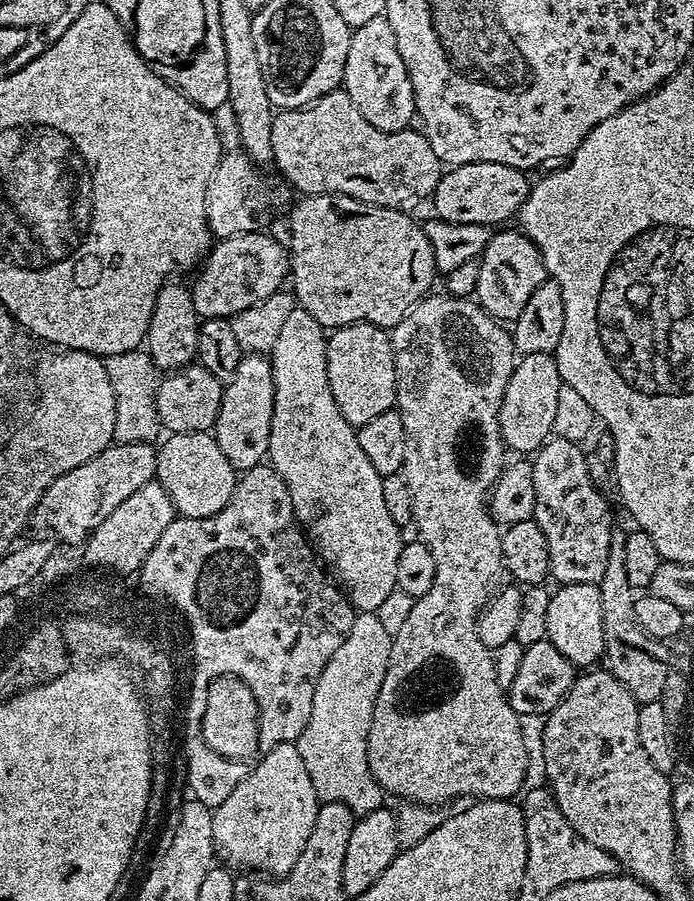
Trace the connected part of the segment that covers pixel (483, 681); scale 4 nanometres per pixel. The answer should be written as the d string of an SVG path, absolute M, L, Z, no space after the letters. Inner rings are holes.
M429 294L425 296L419 304L414 305L414 307L404 315L402 322L398 322L396 327L391 329L390 332L392 337L394 366L396 367L396 402L394 408L395 411L400 413L402 426L406 430L406 458L404 459L402 475L406 482L406 486L410 486L410 494L414 494L414 514L412 515L412 518L415 527L420 527L420 532L418 532L419 539L423 540L424 545L430 550L430 554L434 554L434 586L430 586L430 590L426 590L426 594L415 597L414 610L410 610L410 615L406 617L406 623L402 626L402 630L398 630L398 634L392 637L392 649L390 650L390 662L388 663L388 669L386 670L386 678L382 678L382 686L378 690L378 698L374 702L372 721L370 722L370 730L368 731L368 765L374 774L374 778L378 781L380 787L384 789L385 793L387 793L389 797L401 796L399 798L401 801L410 804L448 806L451 805L451 800L456 800L459 796L472 796L468 798L479 798L481 800L512 800L513 797L515 797L515 792L518 791L517 793L519 793L521 789L525 787L524 775L528 772L528 744L524 741L524 728L520 725L523 724L522 717L520 717L519 714L508 705L508 698L505 689L498 686L498 678L494 674L494 662L492 661L493 653L486 646L482 646L482 638L478 638L478 630L476 629L477 616L479 616L480 612L484 609L484 604L488 601L489 596L491 596L493 592L497 591L498 585L501 583L501 581L499 582L500 576L503 577L505 575L504 559L502 558L502 542L500 541L502 528L501 525L497 524L489 514L486 497L488 493L492 491L494 482L499 478L500 471L502 471L506 463L506 457L504 457L504 455L506 455L506 449L504 441L500 438L498 414L500 413L500 407L502 406L502 398L506 394L506 382L510 382L510 374L516 368L518 353L514 346L514 342L512 341L511 331L509 331L501 321L495 320L495 318L490 315L485 308L480 307L480 305L476 303L475 299L466 296L450 296L447 294L441 294L441 296L436 295L437 294Z

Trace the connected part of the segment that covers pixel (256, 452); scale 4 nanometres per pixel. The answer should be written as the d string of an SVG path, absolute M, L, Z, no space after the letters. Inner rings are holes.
M244 354L234 378L224 384L214 435L226 462L242 474L265 463L270 446L270 422L274 418L274 374L272 361L264 354Z

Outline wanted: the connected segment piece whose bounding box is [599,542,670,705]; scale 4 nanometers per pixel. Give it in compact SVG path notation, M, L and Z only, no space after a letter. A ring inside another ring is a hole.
M613 542L609 547L606 570L600 580L602 594L602 634L604 635L604 655L602 657L607 671L612 673L626 690L635 698L637 705L649 704L659 700L666 686L668 658L670 648L667 643L654 639L642 626L638 626L638 617L634 615L634 602L637 593L626 582L626 566L622 563L623 547Z

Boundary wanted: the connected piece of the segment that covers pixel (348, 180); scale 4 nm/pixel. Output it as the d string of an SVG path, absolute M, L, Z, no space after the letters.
M343 90L318 98L307 108L277 111L270 142L275 171L304 196L339 194L377 208L411 213L431 197L442 175L438 154L430 150L423 132L387 132L370 126Z

